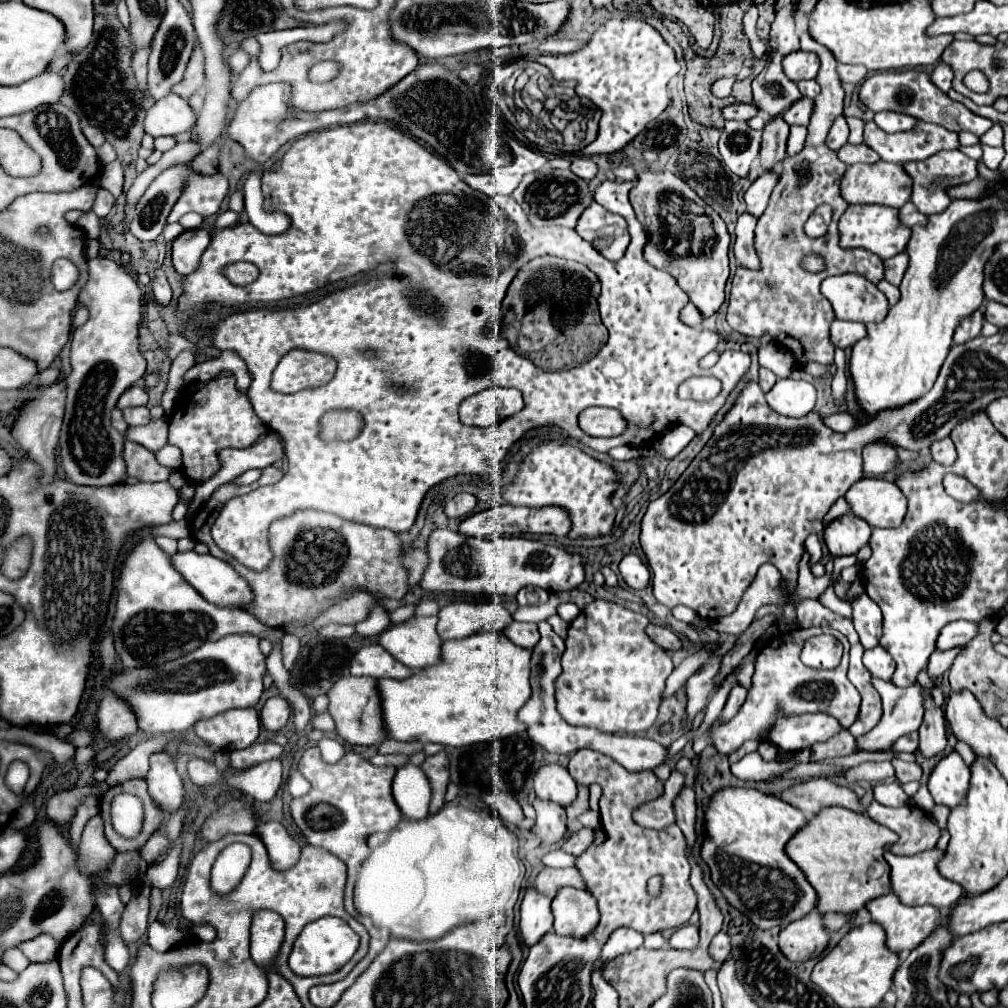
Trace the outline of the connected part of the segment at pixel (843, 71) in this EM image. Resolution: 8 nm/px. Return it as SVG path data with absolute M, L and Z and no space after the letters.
M839 64L837 66L837 74L841 78L841 82L851 82L851 84L859 84L867 78L867 70L865 66L847 66L847 64Z

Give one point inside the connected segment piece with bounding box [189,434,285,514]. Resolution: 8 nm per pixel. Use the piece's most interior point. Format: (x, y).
(234, 462)

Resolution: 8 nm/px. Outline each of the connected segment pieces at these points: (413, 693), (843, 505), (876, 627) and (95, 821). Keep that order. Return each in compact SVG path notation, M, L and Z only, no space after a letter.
M481 632L463 640L443 642L439 666L421 668L405 680L389 680L389 678L377 680L387 738L399 742L417 740L421 744L437 742L443 746L461 748L479 742L503 740L507 736L523 732L525 724L517 720L517 710L527 702L531 694L529 658L531 658L531 650L515 646L505 634L497 634L497 632Z
M839 498L837 500L837 504L829 510L829 514L827 514L827 518L823 520L823 526L827 526L831 520L835 520L835 518L839 518L839 516L843 516L843 514L847 514L849 512L849 504L845 502L845 498Z
M867 594L853 602L853 624L865 650L879 644L883 634L883 618L879 606L873 604Z
M100 814L92 817L85 825L79 846L79 870L83 874L103 871L114 858L116 850L107 842Z

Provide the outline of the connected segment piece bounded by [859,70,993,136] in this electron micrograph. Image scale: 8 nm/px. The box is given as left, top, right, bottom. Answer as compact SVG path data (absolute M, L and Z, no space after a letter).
M893 70L893 72L879 72L875 76L869 76L859 88L859 102L873 112L883 112L883 110L901 112L923 122L935 122L953 132L969 130L981 136L993 126L991 120L977 116L969 108L965 108L961 102L951 100L943 90L939 90L931 82L927 72L919 72L919 70Z

